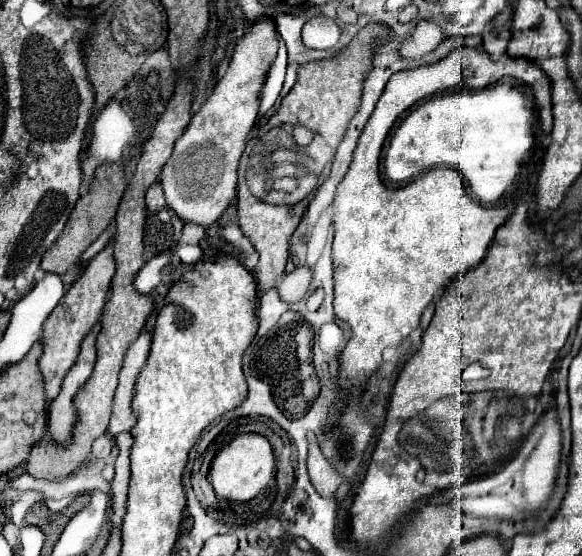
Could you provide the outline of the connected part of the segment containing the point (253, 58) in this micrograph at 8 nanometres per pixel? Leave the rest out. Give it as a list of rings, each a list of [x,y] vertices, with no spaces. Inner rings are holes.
[[[259,20],[251,24],[241,40],[237,40],[233,56],[229,60],[229,66],[225,74],[217,80],[211,96],[201,104],[199,112],[193,114],[187,130],[183,136],[175,142],[175,150],[161,172],[161,184],[165,190],[167,206],[177,212],[177,216],[185,222],[211,226],[221,218],[221,214],[227,210],[227,206],[233,202],[237,192],[237,168],[241,154],[247,144],[247,136],[255,126],[255,116],[259,112],[259,94],[265,84],[267,72],[277,56],[277,32],[275,24],[271,20]]]

